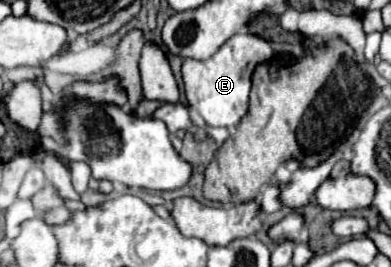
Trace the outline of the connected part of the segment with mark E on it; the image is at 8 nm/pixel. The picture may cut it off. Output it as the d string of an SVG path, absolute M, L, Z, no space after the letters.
M238 33L230 37L210 59L206 61L196 61L196 59L184 59L182 65L182 79L184 79L184 93L194 111L210 125L210 127L226 127L234 129L238 127L238 121L246 115L246 109L250 105L250 85L252 85L252 73L258 65L268 63L268 61L284 61L288 67L294 65L296 55L288 51L274 49L270 41L258 37L258 35L248 35L248 33Z

